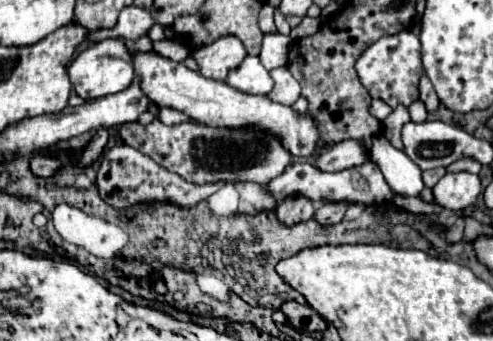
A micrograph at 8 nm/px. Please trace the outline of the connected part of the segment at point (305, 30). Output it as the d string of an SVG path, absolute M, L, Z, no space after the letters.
M304 16L304 18L302 18L302 22L300 22L296 28L292 28L290 38L292 38L292 40L306 38L306 36L310 36L310 34L316 34L316 32L318 32L318 28L320 28L320 18Z

